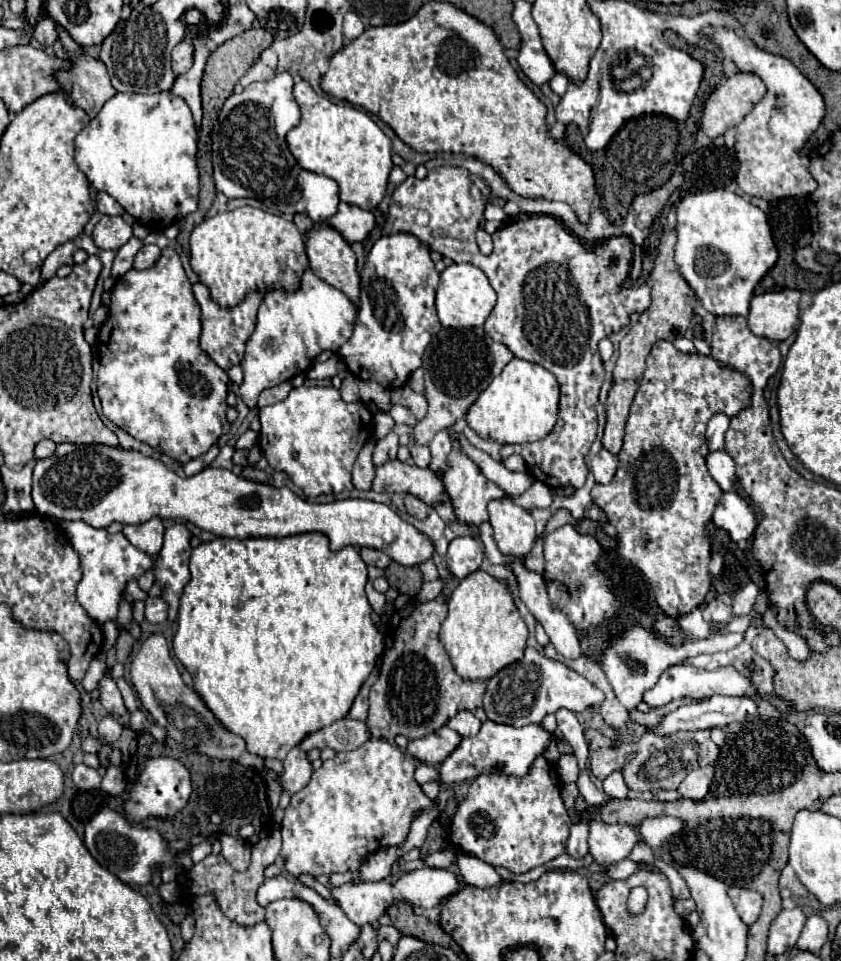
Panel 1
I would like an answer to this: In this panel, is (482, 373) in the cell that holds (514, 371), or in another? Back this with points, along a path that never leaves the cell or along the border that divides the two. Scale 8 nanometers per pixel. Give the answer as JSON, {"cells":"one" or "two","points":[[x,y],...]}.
{"cells":"two","points":[[466,417],[466,413],[473,405],[473,402],[477,400],[479,394],[489,386],[493,378],[500,374],[501,370],[514,357]]}

